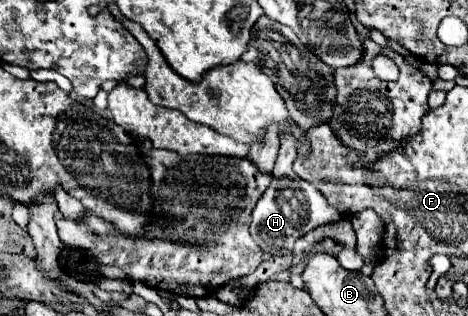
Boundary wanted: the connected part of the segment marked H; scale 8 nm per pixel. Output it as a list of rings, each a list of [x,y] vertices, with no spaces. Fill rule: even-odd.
[[[290,136],[280,138],[280,152],[278,152],[276,166],[272,170],[272,182],[252,212],[250,236],[260,246],[262,252],[268,252],[272,256],[292,254],[294,242],[298,238],[302,238],[306,232],[310,232],[318,226],[324,226],[324,224],[340,222],[346,218],[342,212],[338,212],[334,206],[328,204],[328,200],[322,196],[322,192],[318,192],[318,188],[314,188],[310,182],[298,178],[292,172],[292,162],[296,158],[294,148],[296,148],[296,144],[294,144],[294,140],[290,140]],[[302,198],[310,198],[310,200],[302,200]],[[304,202],[308,204],[306,208],[302,206]]]

